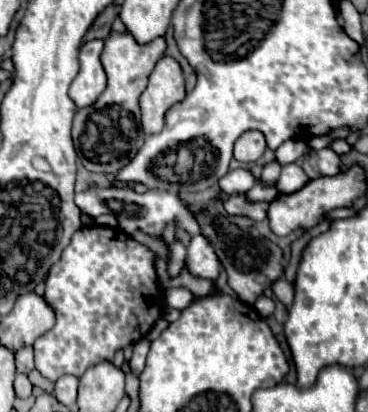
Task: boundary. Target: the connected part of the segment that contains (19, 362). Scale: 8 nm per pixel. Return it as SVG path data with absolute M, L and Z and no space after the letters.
M32 346L28 348L20 348L16 352L16 372L24 374L24 372L30 372L34 370L34 354L32 354Z

